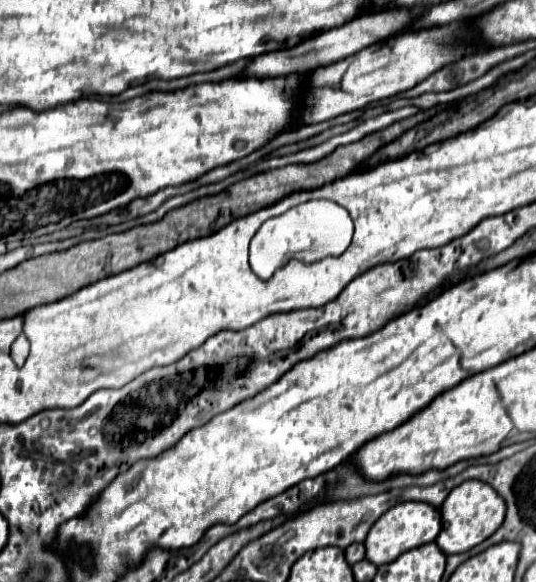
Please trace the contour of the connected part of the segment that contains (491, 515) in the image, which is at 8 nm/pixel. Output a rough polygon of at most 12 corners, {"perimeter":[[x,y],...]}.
{"perimeter":[[464,481],[440,505],[444,555],[464,553],[502,525],[506,503]]}

